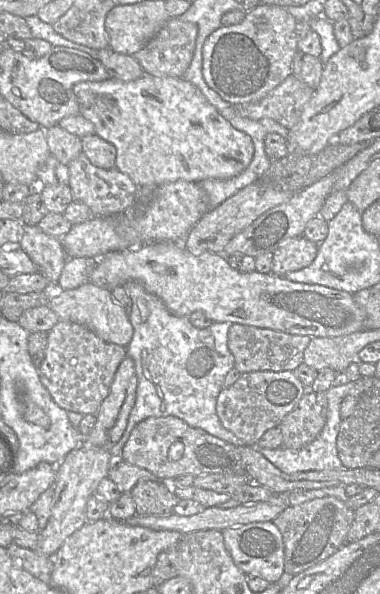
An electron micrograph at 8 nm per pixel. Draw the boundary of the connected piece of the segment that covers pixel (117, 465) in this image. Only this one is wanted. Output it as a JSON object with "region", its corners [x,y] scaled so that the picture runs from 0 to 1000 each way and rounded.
{"region":[[[289,769],[289,790],[282,805],[292,806],[308,816],[318,830],[339,830],[366,808],[424,810],[447,820],[455,830],[463,822],[458,806],[418,806],[389,791],[334,781],[324,776],[305,778],[300,769]]]}

